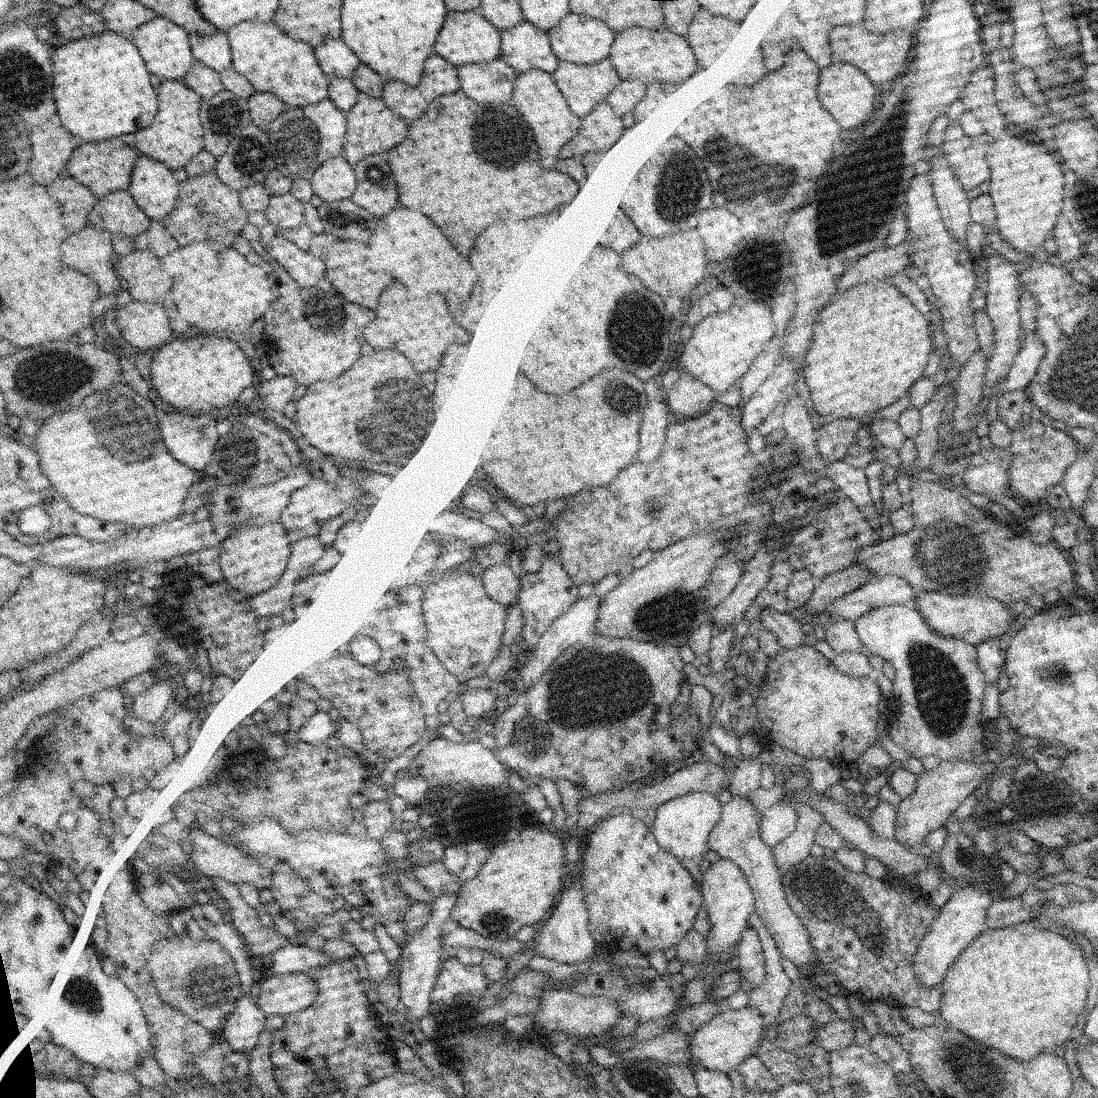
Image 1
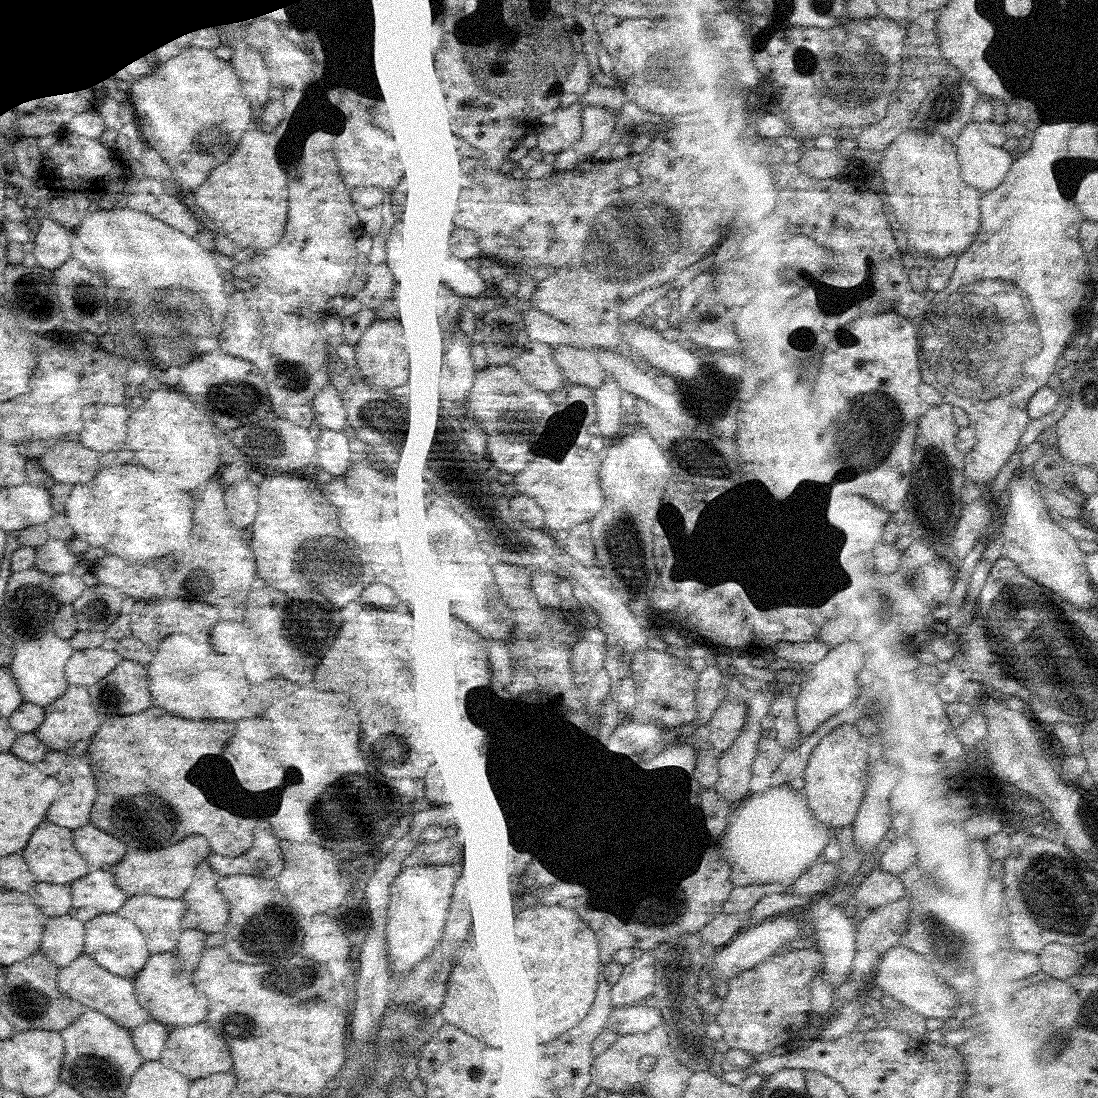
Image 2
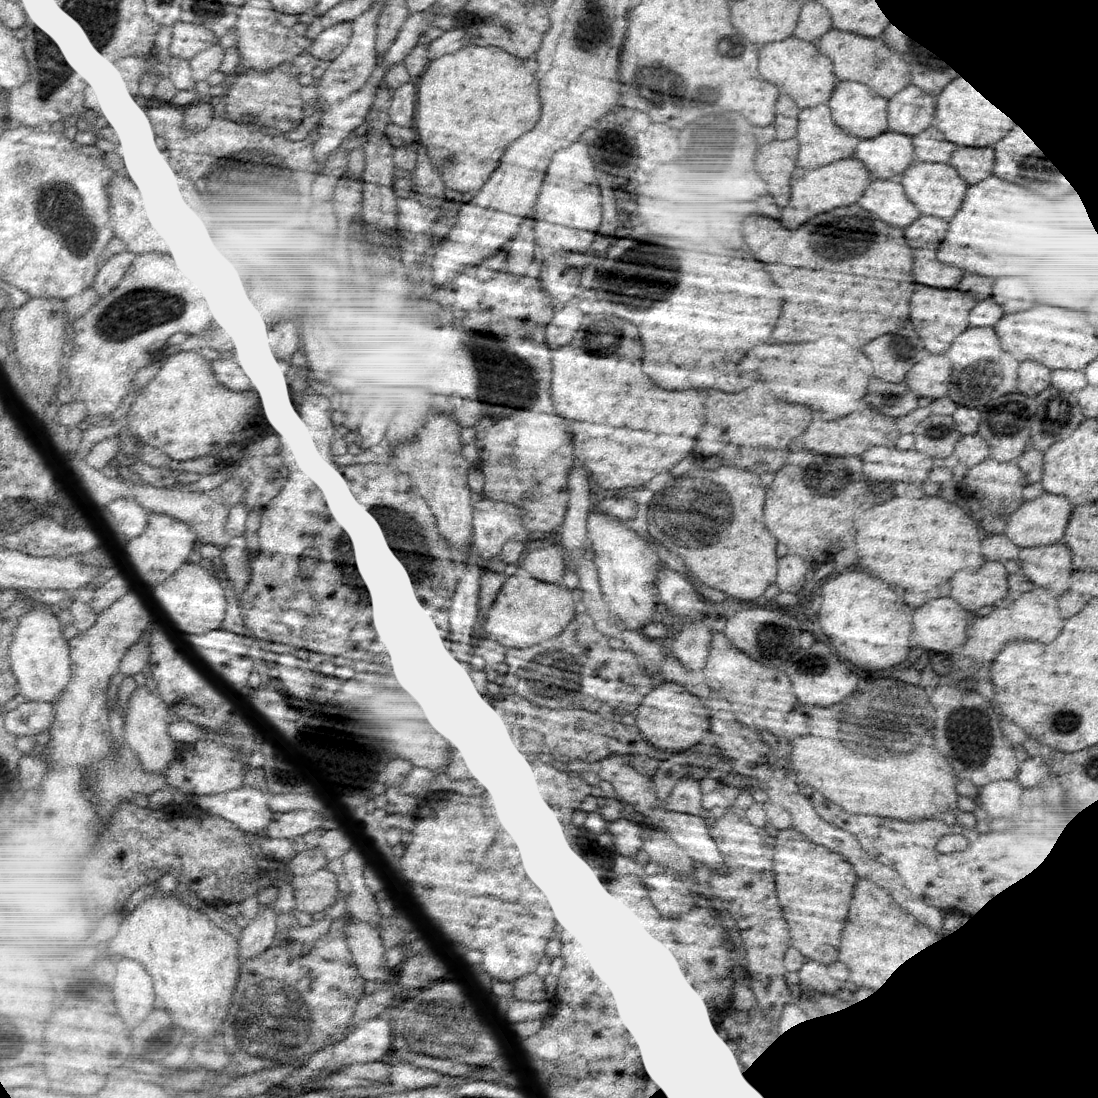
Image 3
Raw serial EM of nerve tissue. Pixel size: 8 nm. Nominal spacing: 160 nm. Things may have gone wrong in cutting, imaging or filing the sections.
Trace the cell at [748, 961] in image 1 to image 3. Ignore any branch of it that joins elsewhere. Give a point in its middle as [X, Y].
[108, 593]

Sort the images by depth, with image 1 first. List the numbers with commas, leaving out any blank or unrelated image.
1, 3, 2

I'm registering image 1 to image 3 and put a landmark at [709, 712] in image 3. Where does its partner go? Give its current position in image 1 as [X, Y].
[235, 540]

